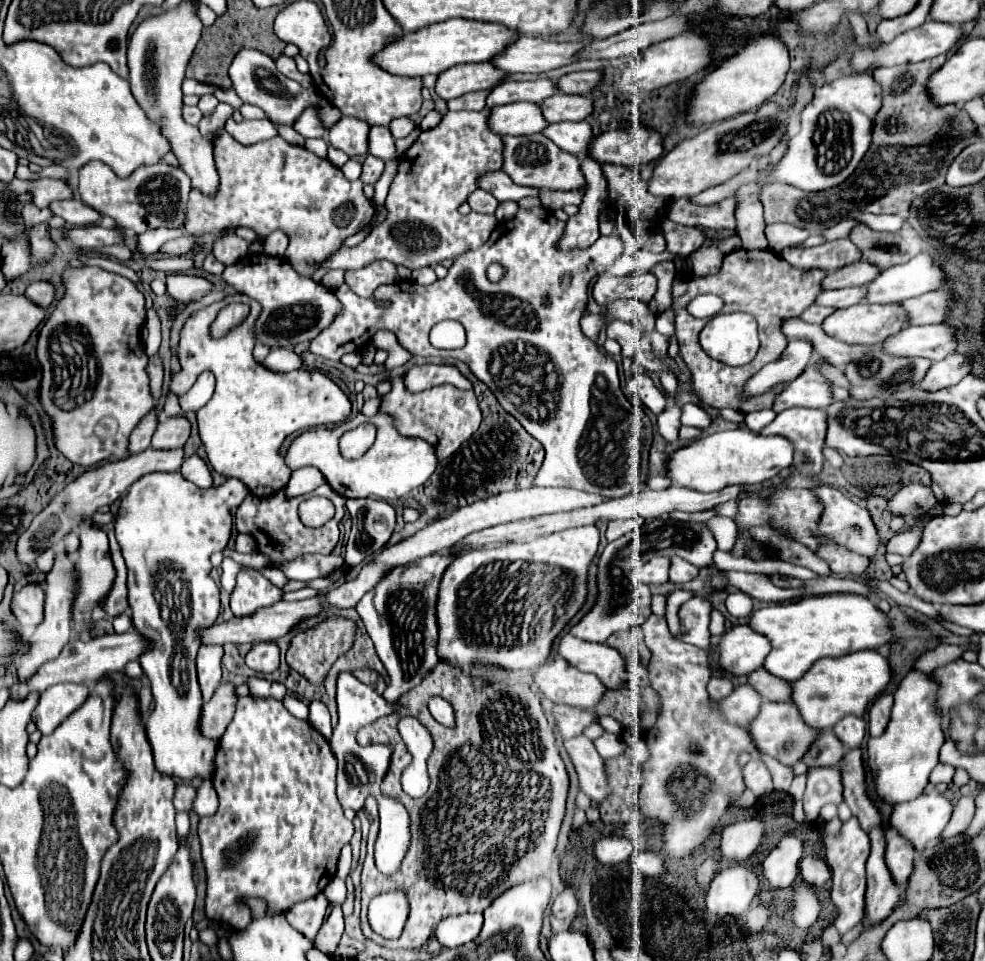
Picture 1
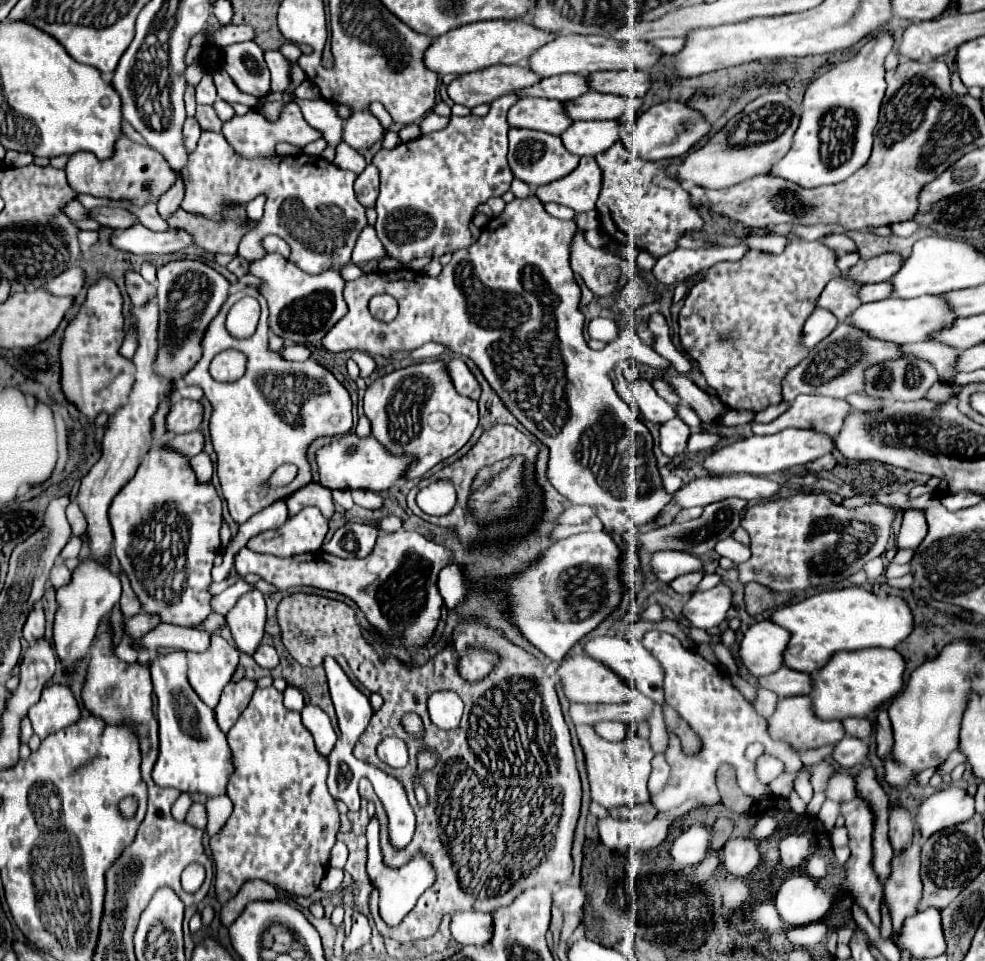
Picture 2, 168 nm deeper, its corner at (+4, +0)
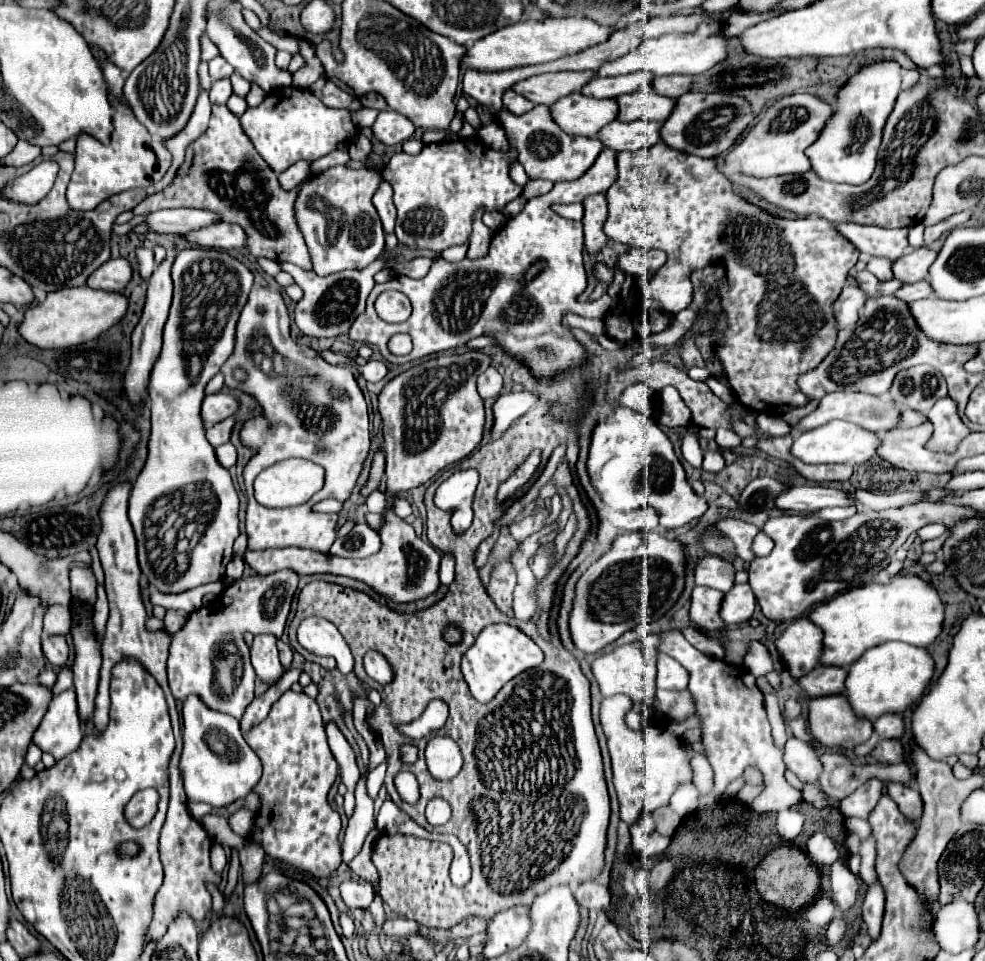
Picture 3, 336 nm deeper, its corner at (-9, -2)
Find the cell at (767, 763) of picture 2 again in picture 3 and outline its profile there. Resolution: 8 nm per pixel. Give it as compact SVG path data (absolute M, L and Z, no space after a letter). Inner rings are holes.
M790 737L784 745L784 765L804 783L814 783L822 771L816 751L796 737Z

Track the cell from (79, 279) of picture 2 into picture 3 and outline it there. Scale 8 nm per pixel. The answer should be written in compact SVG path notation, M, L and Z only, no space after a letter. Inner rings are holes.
M108 259L88 277L86 285L102 291L122 291L130 281L130 277L132 277L132 269L126 259Z

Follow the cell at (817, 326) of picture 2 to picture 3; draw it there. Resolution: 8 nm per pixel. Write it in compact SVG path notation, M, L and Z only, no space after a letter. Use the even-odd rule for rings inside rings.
M846 285L840 293L840 297L834 301L834 317L836 317L836 329L852 327L858 321L858 313L866 303L866 295L856 285Z

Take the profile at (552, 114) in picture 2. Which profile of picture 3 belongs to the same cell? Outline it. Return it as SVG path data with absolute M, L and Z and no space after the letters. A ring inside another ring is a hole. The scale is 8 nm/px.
M572 93L572 97L562 97L550 105L554 123L574 137L596 137L606 123L616 119L616 109L614 99L594 99L580 93Z

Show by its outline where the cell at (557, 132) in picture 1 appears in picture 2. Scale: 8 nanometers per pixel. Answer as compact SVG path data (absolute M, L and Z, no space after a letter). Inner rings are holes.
M575 121L561 139L569 153L579 157L597 155L617 143L625 127L629 125L621 125L619 121Z

